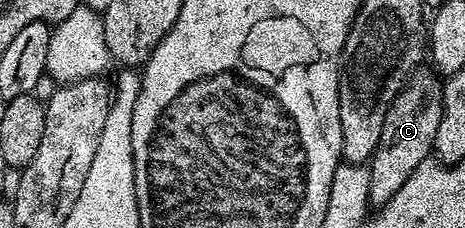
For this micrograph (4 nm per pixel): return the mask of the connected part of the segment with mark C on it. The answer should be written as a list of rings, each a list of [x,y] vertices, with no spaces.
[[[422,68],[411,74],[401,94],[396,96],[392,108],[388,108],[388,116],[384,116],[380,144],[368,163],[371,207],[385,206],[392,196],[396,196],[396,192],[400,192],[400,188],[404,188],[404,180],[408,180],[408,176],[412,176],[412,172],[416,172],[416,168],[420,168],[420,164],[431,157],[442,119],[443,83],[437,73],[427,70]]]

